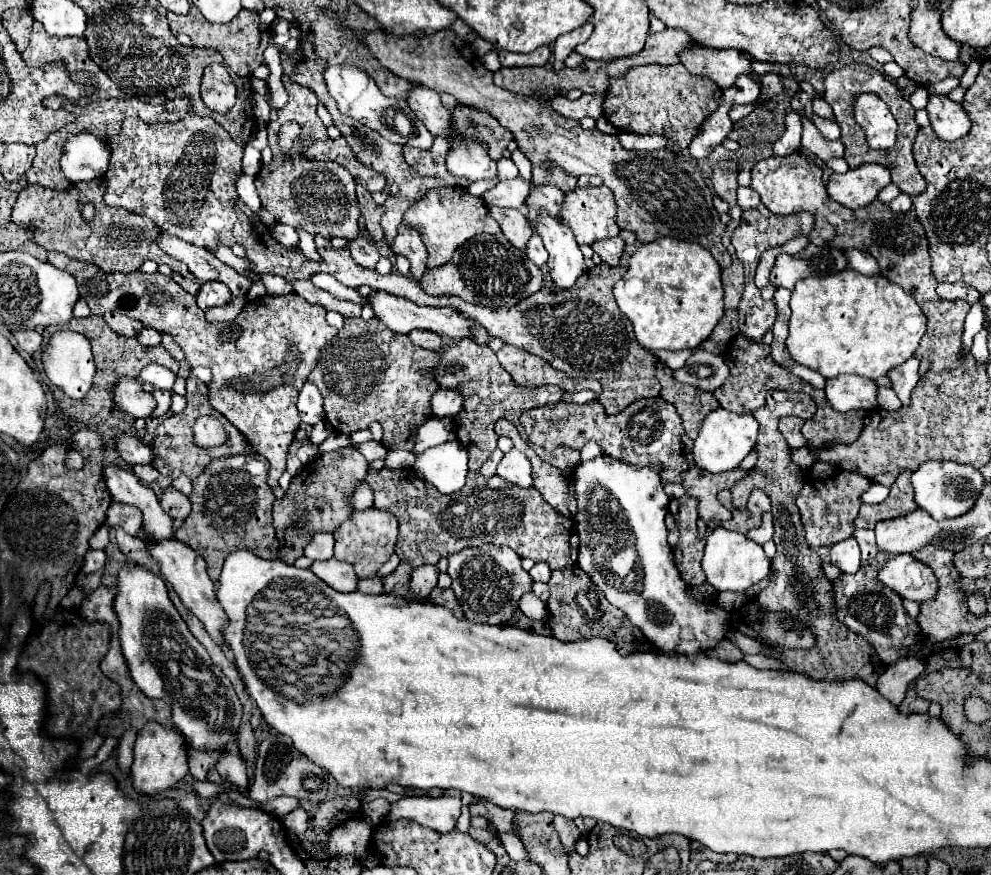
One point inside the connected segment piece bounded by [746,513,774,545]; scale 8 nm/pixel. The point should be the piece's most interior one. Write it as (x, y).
(762, 534)

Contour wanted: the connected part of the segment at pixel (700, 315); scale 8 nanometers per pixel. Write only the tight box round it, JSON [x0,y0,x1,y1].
[614,237,724,349]

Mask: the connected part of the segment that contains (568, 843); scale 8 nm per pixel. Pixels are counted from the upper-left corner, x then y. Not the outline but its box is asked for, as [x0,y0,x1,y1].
[554,815,582,853]

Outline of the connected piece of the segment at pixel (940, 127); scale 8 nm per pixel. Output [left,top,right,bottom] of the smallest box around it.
[928,95,972,141]

